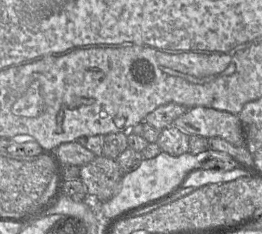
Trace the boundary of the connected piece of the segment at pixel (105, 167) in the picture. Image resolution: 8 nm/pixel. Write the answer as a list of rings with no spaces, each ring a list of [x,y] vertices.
[[[100,155],[80,168],[79,179],[86,187],[88,198],[103,203],[118,193],[123,176],[116,160]]]

